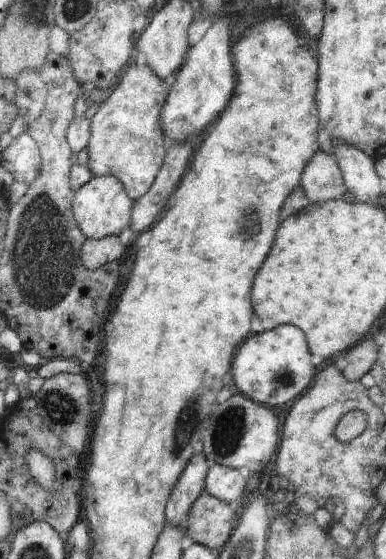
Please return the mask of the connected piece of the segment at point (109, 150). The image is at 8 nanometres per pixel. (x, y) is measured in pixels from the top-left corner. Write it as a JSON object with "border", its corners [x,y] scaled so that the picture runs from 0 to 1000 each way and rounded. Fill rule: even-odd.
{"border":[[[383,116],[332,118],[308,136],[295,165],[236,213],[231,306],[241,317],[298,315],[345,361],[389,340],[433,274],[435,254],[412,224],[412,204],[435,163],[430,148]]]}

